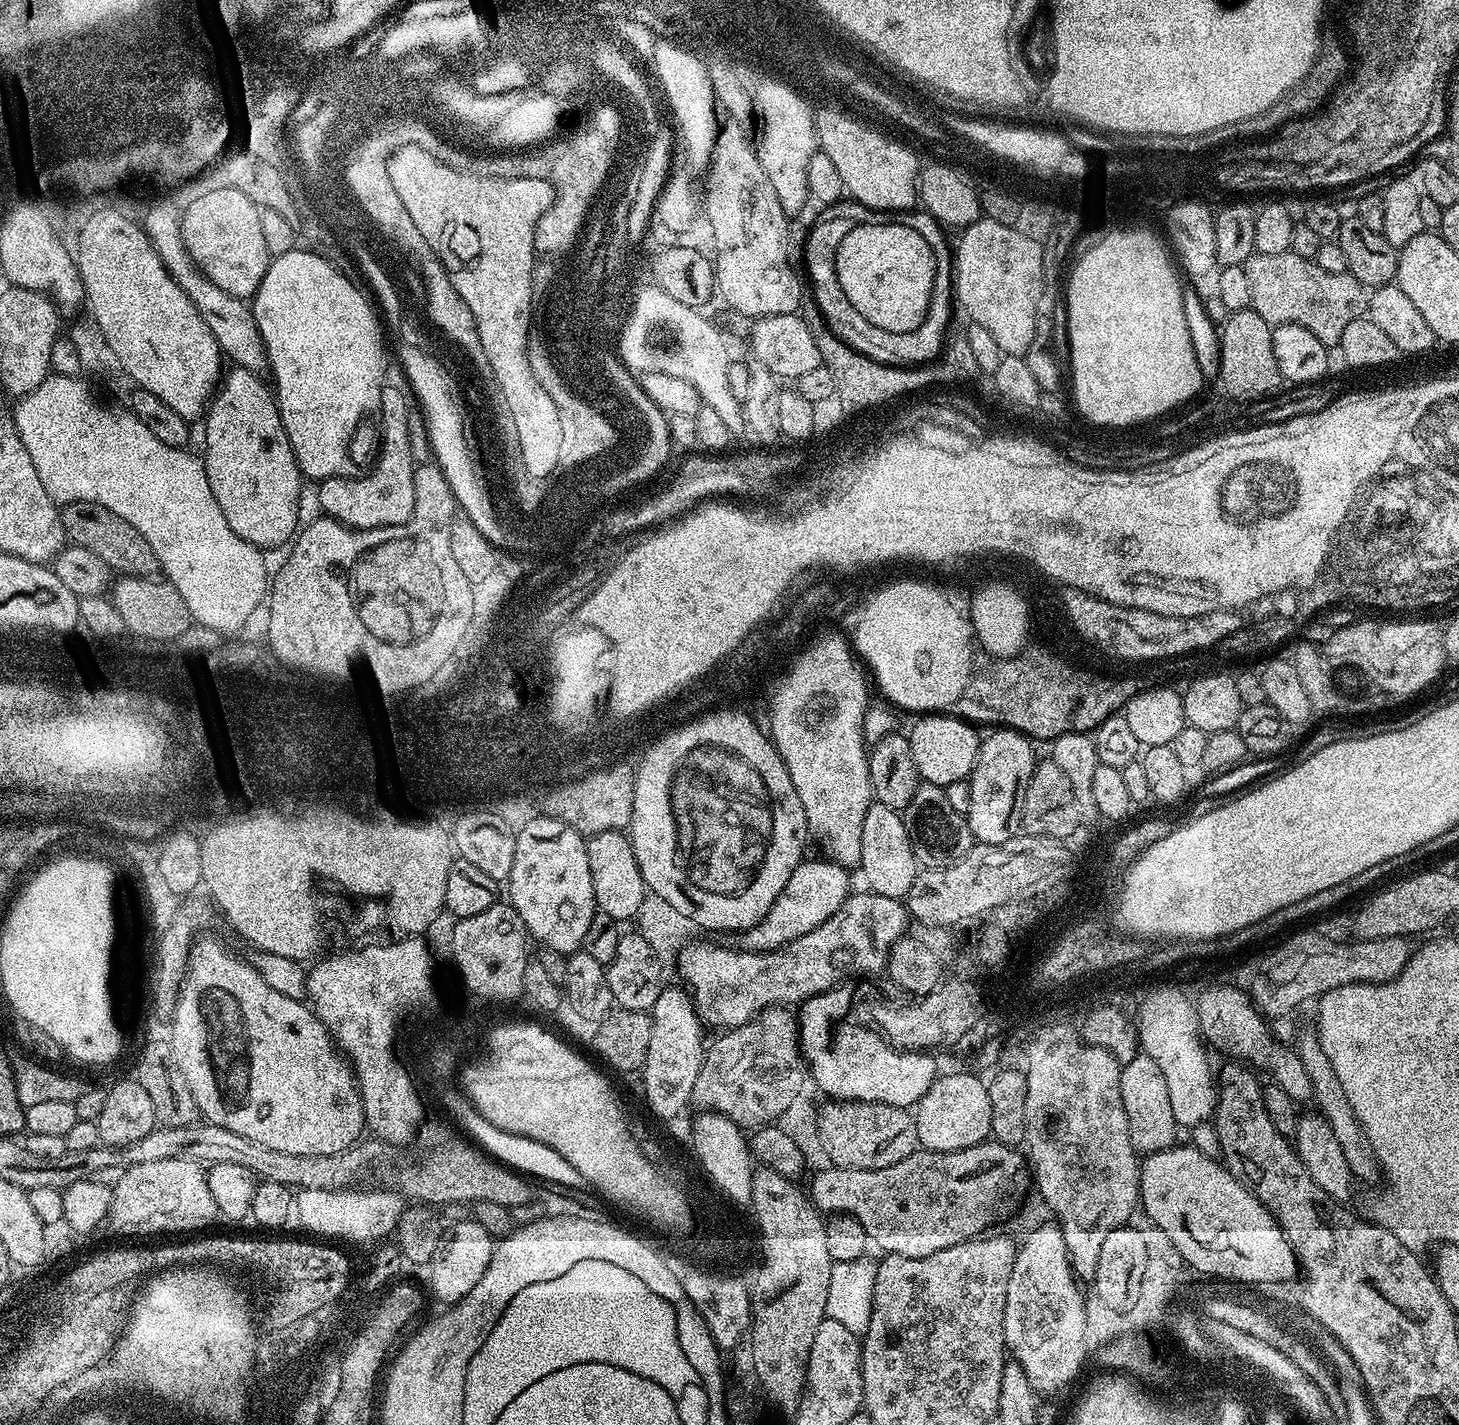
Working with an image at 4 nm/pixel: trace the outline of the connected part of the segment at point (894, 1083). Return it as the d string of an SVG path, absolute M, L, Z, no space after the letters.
M840 986L811 996L799 1005L800 1050L804 1053L811 1083L813 1080L833 1101L861 1100L911 1109L936 1081L935 1055L924 1050L880 1048L880 1040L876 1040L872 1032L860 1032L860 1028L832 1028L832 1016L840 1016L853 1000L854 996Z

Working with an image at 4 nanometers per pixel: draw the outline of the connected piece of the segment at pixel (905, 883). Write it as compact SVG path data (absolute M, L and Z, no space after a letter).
M874 802L862 821L862 858L858 865L858 872L868 883L867 891L903 901L914 885L917 871L916 855L910 846L910 834L906 834L903 815L895 808Z

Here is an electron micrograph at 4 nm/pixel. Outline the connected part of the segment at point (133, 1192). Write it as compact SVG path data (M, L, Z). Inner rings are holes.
M165 1158L130 1165L115 1177L112 1189L113 1227L124 1232L128 1238L160 1236L163 1232L196 1234L207 1229L204 1227L214 1217L208 1173L198 1161Z

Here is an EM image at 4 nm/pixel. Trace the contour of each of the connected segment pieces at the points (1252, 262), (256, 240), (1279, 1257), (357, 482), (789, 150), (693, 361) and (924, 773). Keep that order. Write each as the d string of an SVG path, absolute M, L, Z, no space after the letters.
M1291 250L1282 254L1262 254L1255 251L1249 260L1243 265L1246 279L1250 282L1251 309L1257 312L1267 324L1273 326L1278 324L1293 324L1294 326L1306 326L1310 334L1318 337L1318 342L1329 346L1339 345L1342 338L1342 330L1350 326L1350 322L1361 319L1368 311L1369 289L1364 286L1358 278L1351 275L1349 271L1342 274L1329 274L1322 270L1315 260L1307 260Z
M223 186L215 187L201 196L194 197L189 202L188 209L183 209L180 218L180 237L183 238L192 261L206 278L210 278L210 282L214 282L214 286L226 290L226 294L234 298L247 301L256 295L270 263L266 242L262 239L261 209L257 208L254 202L250 202L246 194L238 194L238 190Z
M1173 1146L1164 1148L1160 1152L1149 1152L1143 1157L1140 1165L1140 1203L1139 1207L1144 1208L1144 1212L1149 1216L1151 1223L1158 1229L1164 1231L1166 1238L1170 1238L1170 1242L1178 1250L1178 1254L1182 1254L1184 1261L1192 1261L1198 1268L1203 1268L1203 1274L1208 1278L1217 1276L1220 1280L1233 1280L1236 1286L1243 1285L1245 1280L1280 1280L1280 1277L1288 1277L1292 1273L1293 1261L1296 1259L1294 1250L1290 1246L1290 1242L1286 1238L1286 1234L1278 1226L1278 1222L1270 1214L1270 1210L1266 1210L1266 1206L1262 1206L1262 1202L1258 1202L1258 1198L1246 1185L1240 1183L1236 1179L1234 1173L1228 1171L1223 1163L1216 1156L1208 1156L1205 1152L1199 1152L1191 1146Z
M392 382L385 383L380 399L380 446L371 468L356 478L326 478L316 490L321 513L347 528L385 528L405 524L414 514L414 474L417 463L410 454L410 401Z
M764 78L752 92L755 115L758 120L760 116L760 124L764 127L760 132L756 157L770 178L770 186L774 186L774 194L778 194L778 202L782 202L782 210L790 218L798 216L807 200L806 166L810 166L810 158L818 150L814 108L804 100L807 99L791 84L775 78Z
M649 286L636 296L628 321L618 332L618 353L633 374L670 374L670 378L689 380L700 396L701 404L718 410L730 430L745 427L742 402L730 390L730 355L724 336L703 316L700 308L682 306L661 288Z
M924 714L917 720L920 721L913 726L912 732L907 733L907 738L910 742L910 754L914 754L914 766L918 766L921 781L926 784L937 784L939 788L945 789L950 786L950 782L968 780L978 758L981 733L976 733L977 729L967 720L951 714Z

